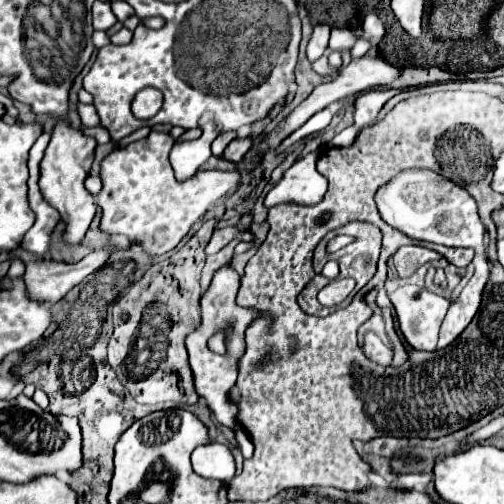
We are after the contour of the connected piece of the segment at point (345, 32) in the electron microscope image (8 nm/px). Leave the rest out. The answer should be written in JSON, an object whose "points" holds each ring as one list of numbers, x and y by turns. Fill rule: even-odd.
{"points":[[331,26,331,38,329,38,329,46,333,50,341,50,341,48,351,48,355,44,355,36,351,34,349,28,337,28]]}

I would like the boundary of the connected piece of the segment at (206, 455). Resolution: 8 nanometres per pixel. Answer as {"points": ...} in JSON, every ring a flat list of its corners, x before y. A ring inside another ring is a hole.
{"points":[[201,444,193,450,191,456,193,470,199,476,215,478,229,484,235,475,236,467,233,455,226,453,223,444]]}

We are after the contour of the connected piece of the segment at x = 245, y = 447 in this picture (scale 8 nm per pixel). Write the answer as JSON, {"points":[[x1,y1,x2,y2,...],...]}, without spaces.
{"points":[[243,429,235,430,235,437,243,457,247,459,251,458,254,446,249,438,249,434,247,434]]}

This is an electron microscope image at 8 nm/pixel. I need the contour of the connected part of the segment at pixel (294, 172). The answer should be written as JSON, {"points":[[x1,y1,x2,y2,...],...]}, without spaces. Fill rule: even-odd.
{"points":[[323,148,309,152,299,158,283,178,267,192,263,202,297,202,297,204,317,204,327,192,327,180,315,170,317,156]]}

